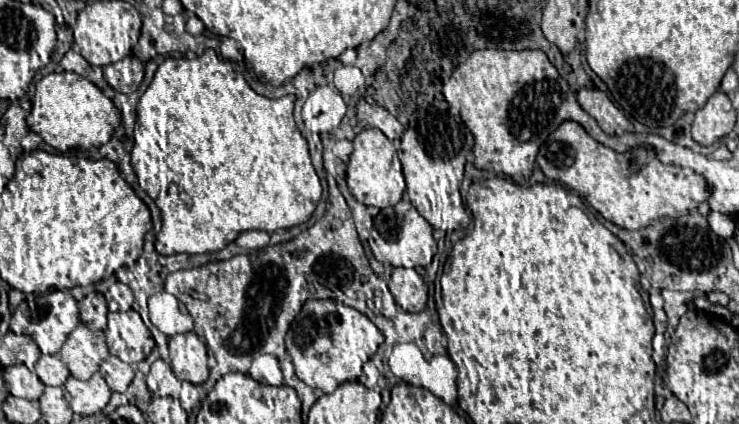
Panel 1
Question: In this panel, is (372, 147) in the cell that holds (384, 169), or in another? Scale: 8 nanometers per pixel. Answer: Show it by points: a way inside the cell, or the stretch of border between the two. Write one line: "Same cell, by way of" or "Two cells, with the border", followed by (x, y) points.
Same cell, by way of (374, 158)

